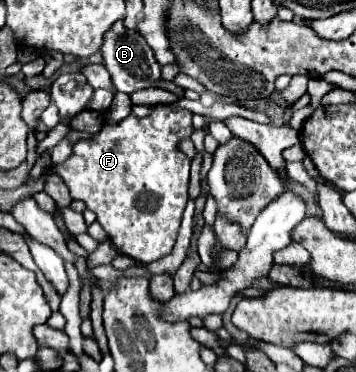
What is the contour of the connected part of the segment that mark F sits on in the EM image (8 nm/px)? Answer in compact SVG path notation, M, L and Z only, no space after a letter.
M156 106L150 116L136 118L130 114L120 124L104 124L92 140L78 140L72 154L62 164L52 164L50 174L58 174L70 190L74 200L82 200L88 210L96 214L96 220L106 230L118 252L150 264L168 256L176 244L182 212L188 202L190 158L182 154L176 144L192 134L192 114L188 110L172 110L170 106Z

